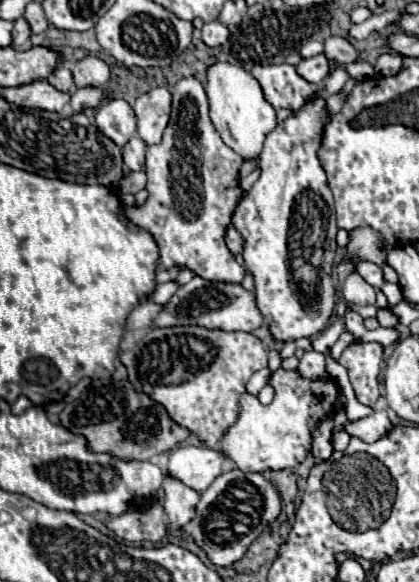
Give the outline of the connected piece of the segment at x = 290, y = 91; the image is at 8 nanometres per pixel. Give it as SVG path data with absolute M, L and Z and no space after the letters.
M256 65L252 69L252 75L262 85L264 97L274 109L284 107L294 111L302 107L302 101L306 101L306 97L320 93L320 87L302 79L292 65Z

